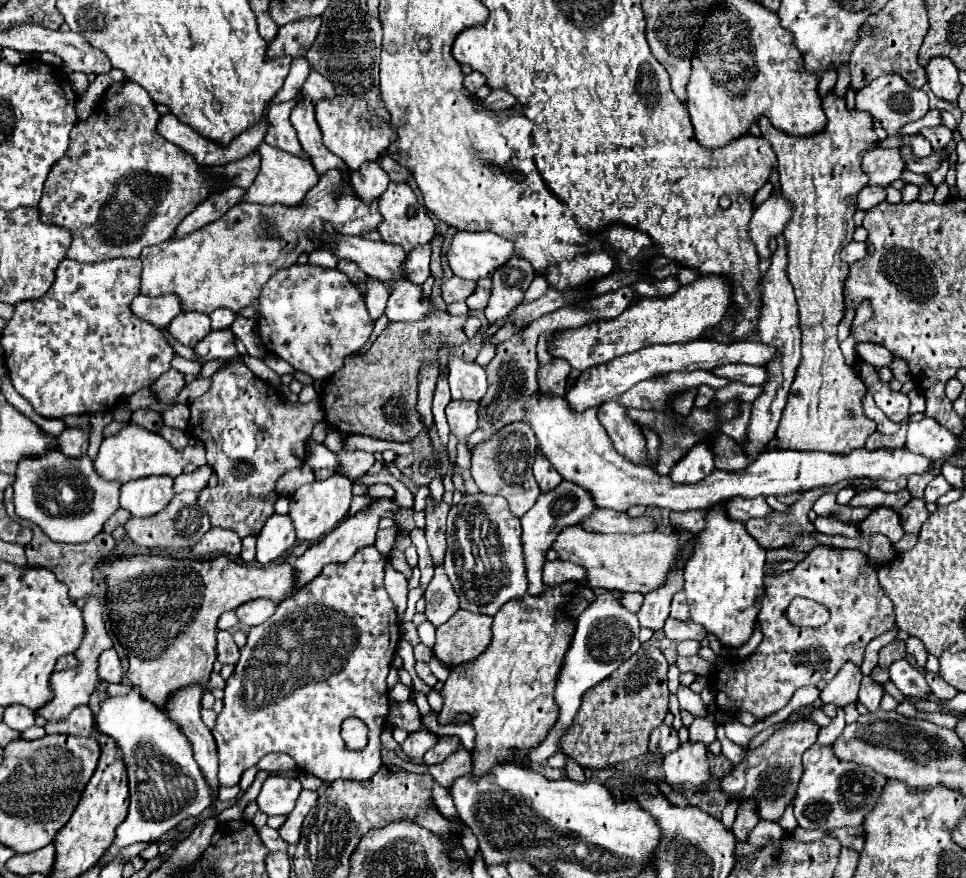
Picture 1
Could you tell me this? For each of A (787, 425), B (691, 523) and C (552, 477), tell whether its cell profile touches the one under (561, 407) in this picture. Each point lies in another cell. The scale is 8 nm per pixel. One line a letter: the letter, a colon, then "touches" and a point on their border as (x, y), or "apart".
A: touches (821, 450)
B: touches (688, 510)
C: touches (552, 465)

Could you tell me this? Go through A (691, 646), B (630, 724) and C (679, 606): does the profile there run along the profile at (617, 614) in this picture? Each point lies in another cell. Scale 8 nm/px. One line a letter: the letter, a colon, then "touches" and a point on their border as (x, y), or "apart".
A: apart
B: touches (589, 689)
C: apart

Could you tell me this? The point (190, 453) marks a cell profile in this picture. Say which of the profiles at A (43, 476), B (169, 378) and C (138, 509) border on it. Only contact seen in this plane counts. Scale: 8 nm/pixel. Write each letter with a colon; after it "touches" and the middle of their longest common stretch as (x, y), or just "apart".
A: touches (101, 475)
B: apart
C: touches (148, 475)

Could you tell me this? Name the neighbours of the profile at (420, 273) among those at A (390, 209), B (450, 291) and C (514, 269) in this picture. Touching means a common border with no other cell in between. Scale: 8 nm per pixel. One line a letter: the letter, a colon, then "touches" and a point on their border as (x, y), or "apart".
A: touches (417, 245)
B: apart
C: apart

